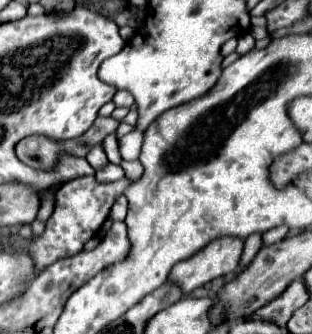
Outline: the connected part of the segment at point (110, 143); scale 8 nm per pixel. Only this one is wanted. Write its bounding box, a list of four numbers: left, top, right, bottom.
[104,132,122,164]

